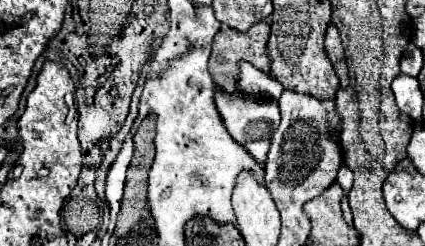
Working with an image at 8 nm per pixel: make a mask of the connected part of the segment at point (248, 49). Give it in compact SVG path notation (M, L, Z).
M258 21L258 25L250 27L246 33L238 33L236 29L232 31L230 27L220 27L212 41L212 55L208 63L208 71L214 79L216 85L220 85L228 93L236 93L236 81L238 81L238 61L250 61L252 65L258 65L262 71L270 71L270 59L266 55L266 41L270 35L270 25L266 21Z

